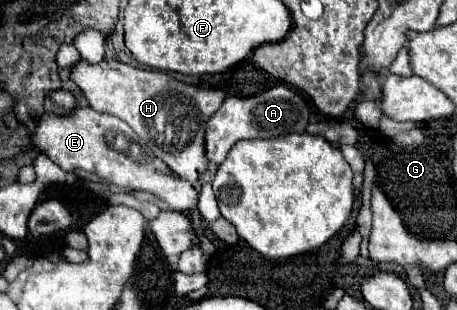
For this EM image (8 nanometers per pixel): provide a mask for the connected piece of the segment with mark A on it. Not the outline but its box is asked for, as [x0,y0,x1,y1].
[205,85,309,165]

